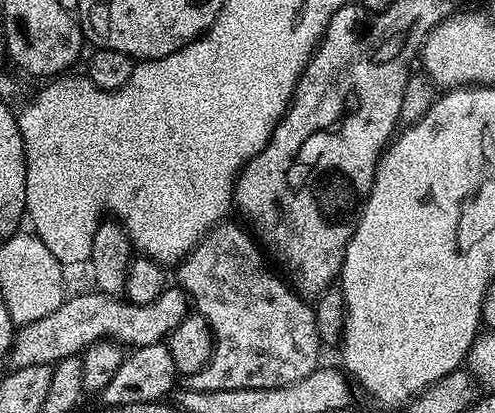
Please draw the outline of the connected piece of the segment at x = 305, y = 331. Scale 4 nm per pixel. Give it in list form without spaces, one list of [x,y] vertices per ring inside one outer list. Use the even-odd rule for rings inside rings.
[[[230,221],[215,226],[176,266],[177,285],[184,291],[193,309],[208,320],[214,333],[214,351],[210,362],[202,369],[201,381],[218,388],[280,388],[296,384],[296,380],[304,380],[304,376],[320,366],[318,350],[321,351],[323,345],[316,332],[313,305],[285,277],[277,278],[270,271],[267,255],[260,249],[259,243],[245,229],[242,231]]]

